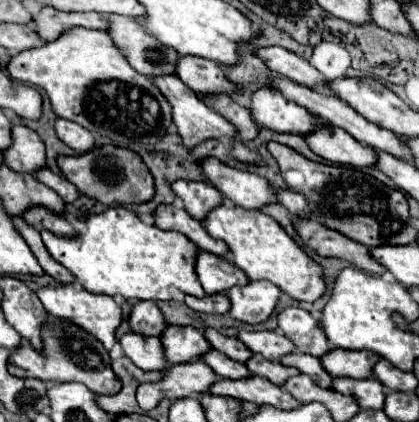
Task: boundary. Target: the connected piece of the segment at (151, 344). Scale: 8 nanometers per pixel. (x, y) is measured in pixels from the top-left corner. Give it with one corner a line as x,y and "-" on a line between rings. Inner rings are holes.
126,333
120,339
120,345
122,345
126,357
132,359
132,363
144,371
164,371
164,367
170,367
158,337

